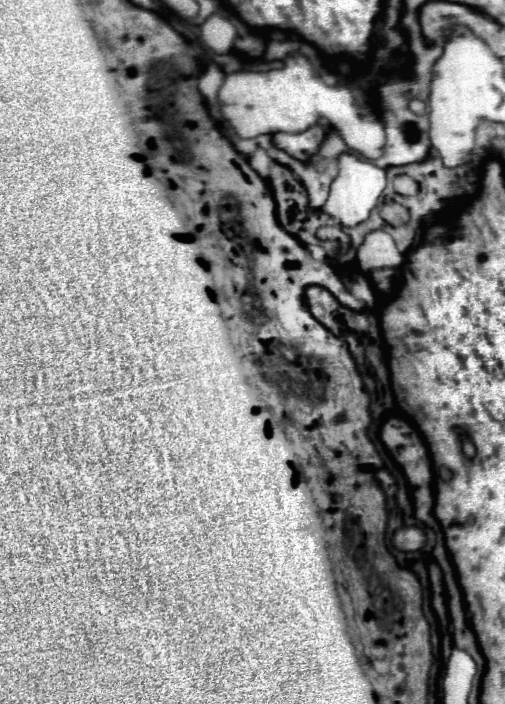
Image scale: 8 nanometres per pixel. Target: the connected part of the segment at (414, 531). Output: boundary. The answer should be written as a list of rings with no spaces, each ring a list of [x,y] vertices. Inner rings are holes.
[[[400,528],[392,536],[392,544],[402,552],[416,552],[424,544],[424,532],[420,528]]]

